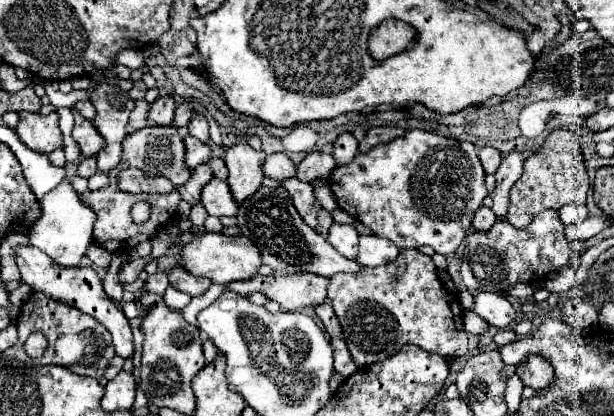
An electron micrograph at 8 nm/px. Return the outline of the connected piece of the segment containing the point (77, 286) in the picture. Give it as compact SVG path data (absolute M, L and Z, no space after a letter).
M20 246L16 252L16 264L20 268L22 280L36 292L42 292L44 296L64 302L68 306L74 306L86 314L90 314L92 318L96 318L100 324L104 324L104 328L112 334L114 340L114 350L118 356L122 358L130 358L130 354L134 352L134 342L132 342L132 330L128 326L128 318L124 316L124 312L104 294L102 288L102 280L98 278L98 274L92 268L64 268L64 266L56 266L56 262L52 262L42 250L38 250L36 246Z

